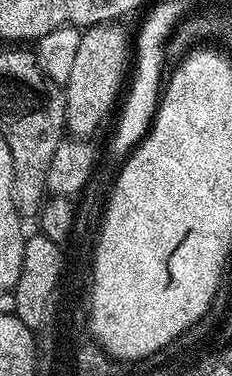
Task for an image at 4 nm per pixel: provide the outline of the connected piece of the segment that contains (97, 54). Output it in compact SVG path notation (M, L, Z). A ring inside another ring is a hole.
M120 25L90 27L81 34L70 81L62 87L66 101L66 127L73 136L92 137L88 135L103 125L104 118L111 113L112 106L114 111L121 98L129 67L130 39L124 36Z

